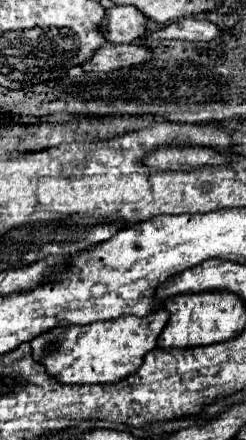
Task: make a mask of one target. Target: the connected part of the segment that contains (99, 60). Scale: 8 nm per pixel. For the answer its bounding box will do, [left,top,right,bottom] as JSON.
[82,43,150,71]

